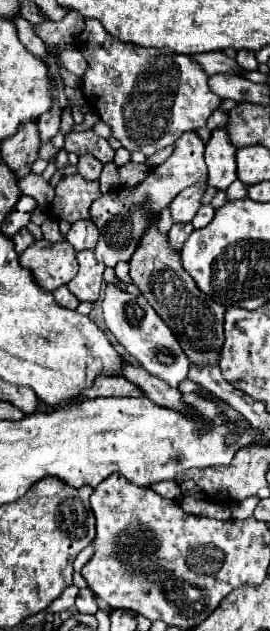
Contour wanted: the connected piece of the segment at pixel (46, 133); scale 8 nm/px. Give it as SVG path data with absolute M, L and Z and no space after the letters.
M53 96L53 106L49 112L45 112L39 122L37 122L37 128L39 128L39 136L41 136L41 142L49 142L57 132L59 132L59 122L61 122L61 110L57 106L57 100Z

